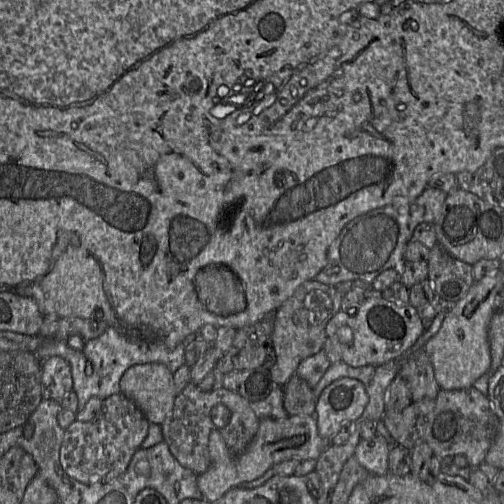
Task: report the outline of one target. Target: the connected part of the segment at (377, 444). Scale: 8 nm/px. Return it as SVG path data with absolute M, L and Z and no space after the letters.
M376 435L371 440L361 440L356 448L355 457L357 461L370 474L386 475L389 473L389 452L388 441Z

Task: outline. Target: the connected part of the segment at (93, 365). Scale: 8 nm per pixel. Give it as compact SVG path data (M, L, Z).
M109 326L100 336L85 341L81 349L72 348L64 341L46 339L34 353L41 360L51 356L60 356L68 361L71 367L73 391L78 398L78 411L81 411L93 396L104 400L121 392L120 379L124 372L133 365L161 363L174 374L185 364L186 346L187 341L183 341L175 348L169 349L161 341L126 337L116 328Z

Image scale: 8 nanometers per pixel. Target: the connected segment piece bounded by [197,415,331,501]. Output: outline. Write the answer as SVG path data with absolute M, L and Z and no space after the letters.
M297 415L286 419L263 418L257 433L249 446L239 455L229 452L222 435L216 430L209 437L210 466L197 477L197 485L207 501L217 501L230 489L240 483L249 482L262 476L274 465L287 460L317 460L331 444L322 438L317 429L315 416Z

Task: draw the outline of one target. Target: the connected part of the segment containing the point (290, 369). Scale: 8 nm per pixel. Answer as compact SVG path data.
M311 279L302 283L277 309L271 339L275 363L270 368L276 384L283 387L296 375L301 361L323 349L327 338L327 323L341 310L342 296L334 286Z

